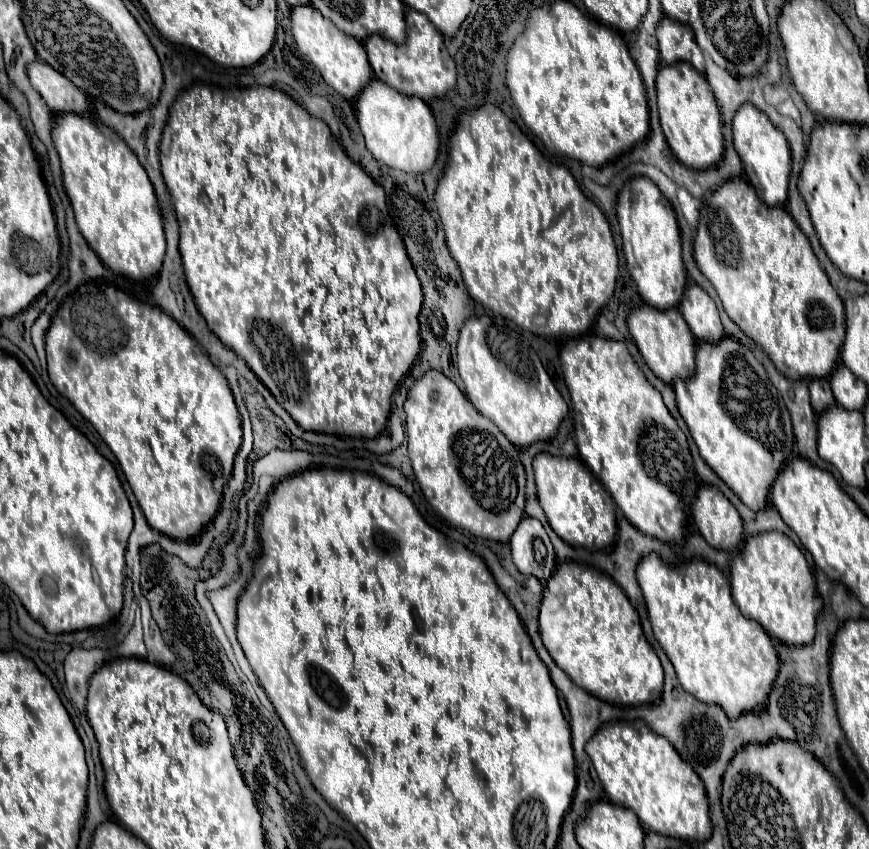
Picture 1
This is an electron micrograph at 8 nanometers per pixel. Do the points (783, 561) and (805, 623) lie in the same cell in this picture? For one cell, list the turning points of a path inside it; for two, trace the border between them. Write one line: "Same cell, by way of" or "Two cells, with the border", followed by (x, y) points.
Same cell, by way of (793, 595)

